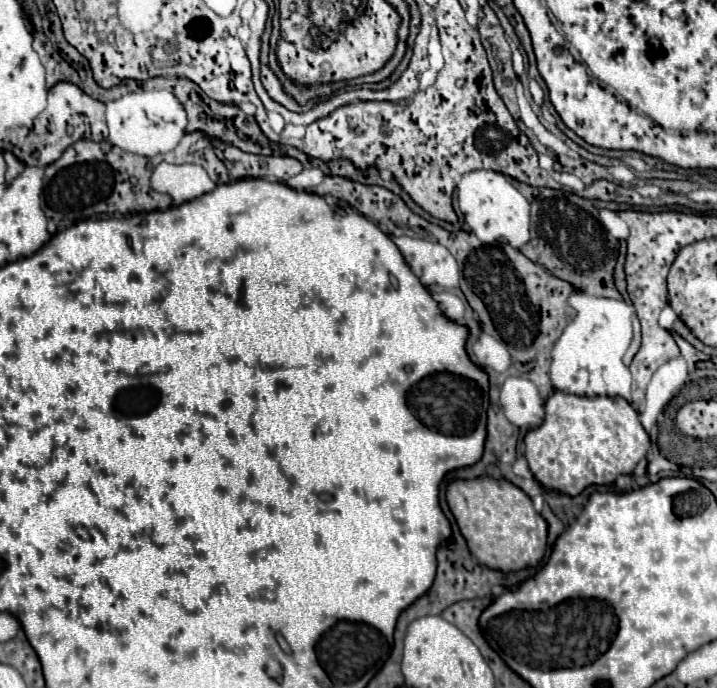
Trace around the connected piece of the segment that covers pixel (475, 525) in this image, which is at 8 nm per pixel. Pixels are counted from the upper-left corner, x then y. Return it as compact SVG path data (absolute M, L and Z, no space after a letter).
M488 475L470 479L470 481L454 481L448 485L446 501L448 501L452 515L456 517L460 533L464 535L472 555L476 555L476 559L482 565L508 573L508 571L520 571L526 567L536 567L542 561L542 557L546 555L546 537L548 537L546 525L542 523L540 515L534 511L530 497L522 489L512 485L510 481L506 481L506 479L498 481Z

